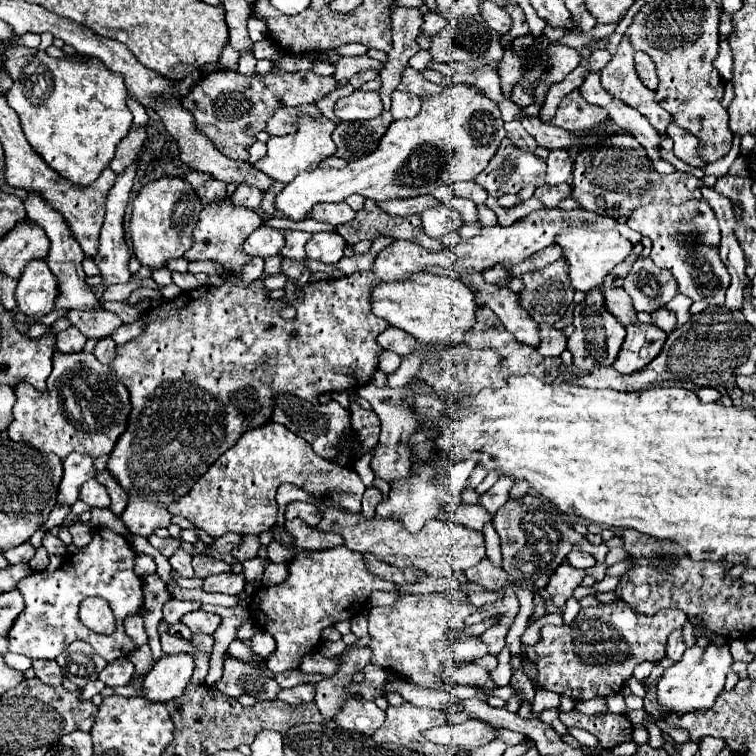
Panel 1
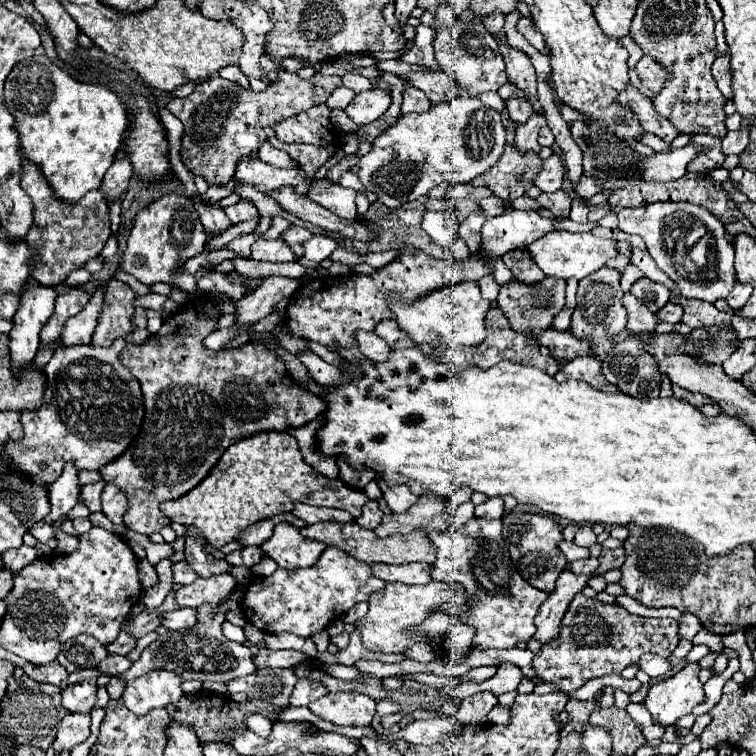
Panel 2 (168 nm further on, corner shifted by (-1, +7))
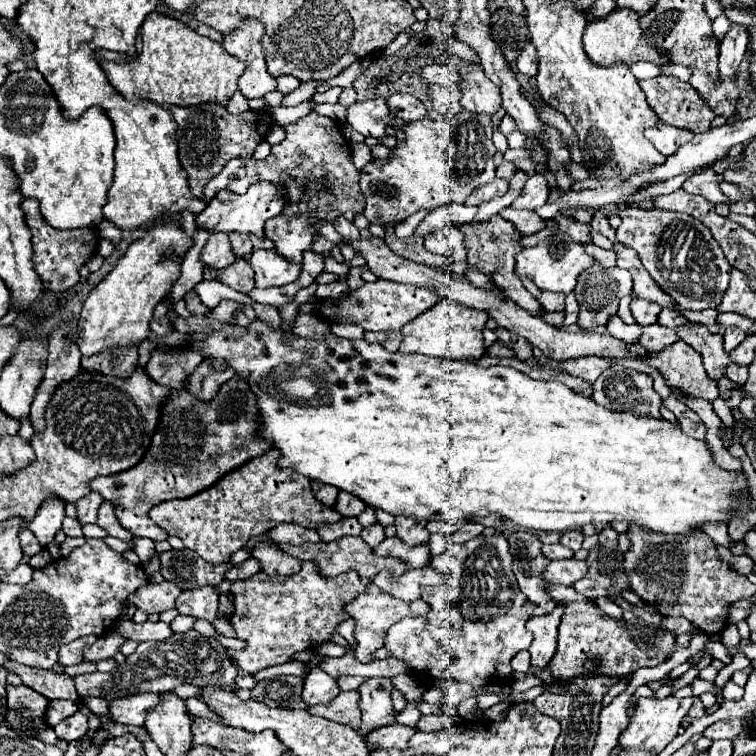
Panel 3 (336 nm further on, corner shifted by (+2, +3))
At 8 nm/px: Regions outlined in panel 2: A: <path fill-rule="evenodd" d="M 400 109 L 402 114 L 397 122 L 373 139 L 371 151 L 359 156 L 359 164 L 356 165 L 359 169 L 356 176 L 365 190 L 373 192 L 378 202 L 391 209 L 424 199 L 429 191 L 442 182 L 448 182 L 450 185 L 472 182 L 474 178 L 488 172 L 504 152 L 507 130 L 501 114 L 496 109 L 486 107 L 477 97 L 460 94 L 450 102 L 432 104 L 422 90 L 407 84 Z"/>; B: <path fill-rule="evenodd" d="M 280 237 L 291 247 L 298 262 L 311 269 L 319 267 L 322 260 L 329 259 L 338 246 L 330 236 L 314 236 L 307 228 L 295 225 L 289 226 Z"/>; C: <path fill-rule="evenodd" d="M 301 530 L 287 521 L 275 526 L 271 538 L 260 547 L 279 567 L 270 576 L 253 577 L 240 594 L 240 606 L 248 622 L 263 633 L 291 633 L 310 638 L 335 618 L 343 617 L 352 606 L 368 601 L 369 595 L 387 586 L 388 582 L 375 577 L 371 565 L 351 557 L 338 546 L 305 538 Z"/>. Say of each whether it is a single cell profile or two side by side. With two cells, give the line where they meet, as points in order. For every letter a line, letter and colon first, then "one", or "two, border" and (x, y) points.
A: two, border (432, 104), (424, 111), (402, 113)
B: two, border (313, 236), (303, 244), (303, 252), (297, 258)
C: two, border (327, 544), (318, 557), (306, 567), (295, 569), (278, 568)

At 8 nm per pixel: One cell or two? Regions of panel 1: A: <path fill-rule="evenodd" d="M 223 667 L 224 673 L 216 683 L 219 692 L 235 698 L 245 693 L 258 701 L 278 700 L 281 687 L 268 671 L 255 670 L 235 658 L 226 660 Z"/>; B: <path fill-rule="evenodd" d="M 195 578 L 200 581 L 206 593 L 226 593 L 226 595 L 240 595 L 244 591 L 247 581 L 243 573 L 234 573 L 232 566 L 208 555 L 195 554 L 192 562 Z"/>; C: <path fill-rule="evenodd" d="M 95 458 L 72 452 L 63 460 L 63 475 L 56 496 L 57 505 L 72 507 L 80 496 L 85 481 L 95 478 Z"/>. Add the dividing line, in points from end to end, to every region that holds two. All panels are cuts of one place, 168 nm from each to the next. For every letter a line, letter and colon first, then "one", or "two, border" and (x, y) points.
A: one
B: two, border (230, 572), (210, 574), (201, 582)
C: one

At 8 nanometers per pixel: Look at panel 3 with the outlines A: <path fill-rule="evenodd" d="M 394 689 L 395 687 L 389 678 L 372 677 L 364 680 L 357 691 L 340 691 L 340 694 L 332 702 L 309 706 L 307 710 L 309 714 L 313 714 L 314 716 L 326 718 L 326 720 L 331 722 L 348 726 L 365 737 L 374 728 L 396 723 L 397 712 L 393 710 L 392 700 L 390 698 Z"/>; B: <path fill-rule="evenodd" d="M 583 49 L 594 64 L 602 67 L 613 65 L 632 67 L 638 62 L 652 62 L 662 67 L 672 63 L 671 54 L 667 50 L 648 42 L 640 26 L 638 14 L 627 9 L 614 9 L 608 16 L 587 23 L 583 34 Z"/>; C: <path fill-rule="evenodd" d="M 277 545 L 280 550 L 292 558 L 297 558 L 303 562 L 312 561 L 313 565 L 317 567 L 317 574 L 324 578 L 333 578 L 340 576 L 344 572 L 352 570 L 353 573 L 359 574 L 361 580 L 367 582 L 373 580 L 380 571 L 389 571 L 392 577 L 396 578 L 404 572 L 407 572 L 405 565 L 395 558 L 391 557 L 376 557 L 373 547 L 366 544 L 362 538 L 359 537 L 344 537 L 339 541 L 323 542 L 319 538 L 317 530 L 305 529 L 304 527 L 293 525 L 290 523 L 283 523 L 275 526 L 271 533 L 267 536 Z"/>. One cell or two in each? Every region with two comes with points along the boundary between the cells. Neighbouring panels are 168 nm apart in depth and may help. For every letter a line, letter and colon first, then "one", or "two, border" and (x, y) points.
A: two, border (357, 691), (359, 696), (358, 707), (360, 710), (359, 731)
B: one
C: two, border (322, 542), (308, 541), (301, 544), (285, 544), (280, 546)

